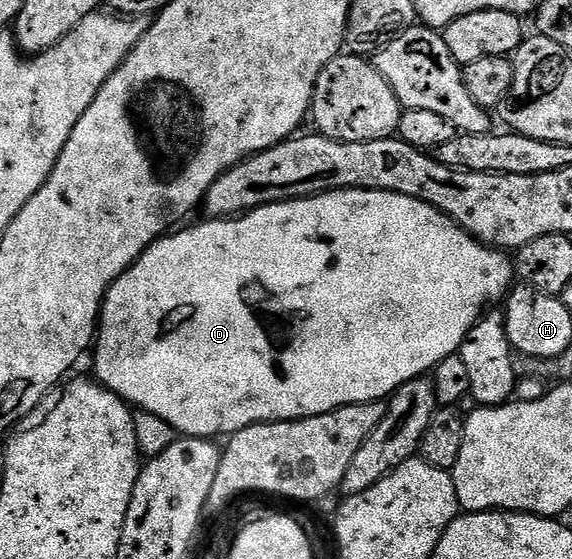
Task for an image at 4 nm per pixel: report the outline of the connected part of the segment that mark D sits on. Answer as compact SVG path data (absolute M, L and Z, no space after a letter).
M335 189L316 197L298 197L296 201L257 207L241 217L203 219L192 229L182 229L154 241L109 287L93 342L93 377L136 410L165 419L176 434L184 437L226 438L265 421L296 421L346 405L390 398L405 383L420 380L434 371L441 359L456 356L485 310L494 306L491 305L494 301L502 302L513 285L513 261L506 252L476 241L437 207L393 191Z

